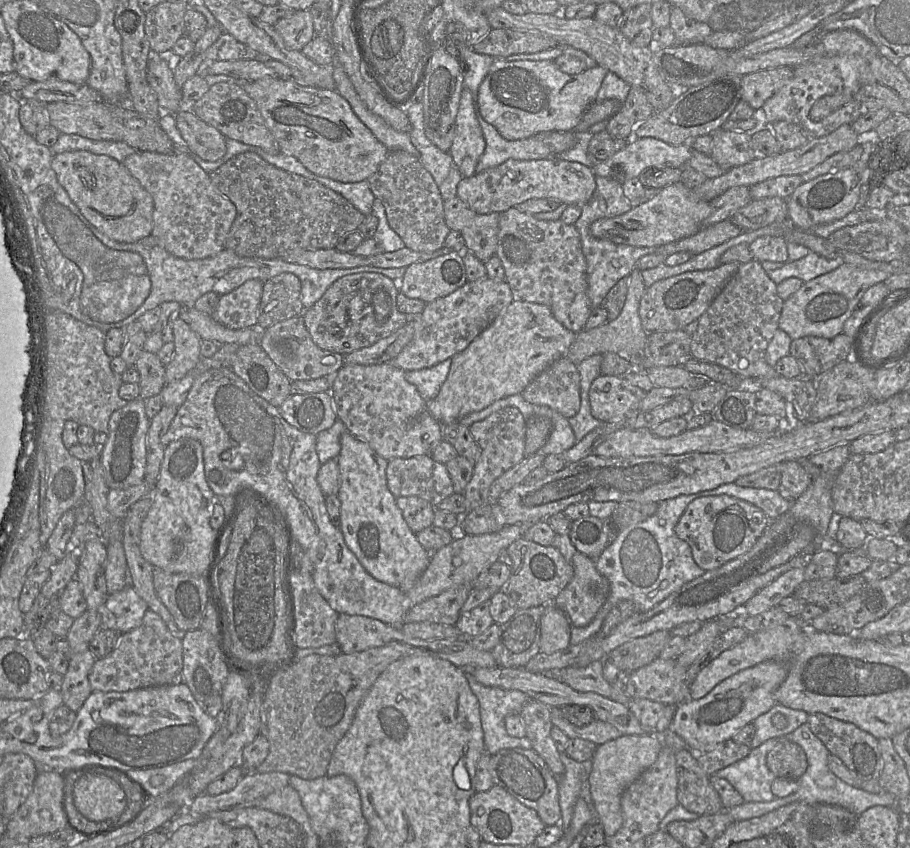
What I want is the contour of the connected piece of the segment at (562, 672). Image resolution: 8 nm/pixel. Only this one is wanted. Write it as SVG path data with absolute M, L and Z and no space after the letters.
M594 661L585 667L574 665L544 673L576 691L594 692L610 700L627 705L631 698L625 691L624 681L609 683L603 677L603 661Z

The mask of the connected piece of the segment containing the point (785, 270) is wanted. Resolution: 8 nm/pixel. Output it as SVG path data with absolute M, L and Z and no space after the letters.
M810 251L805 257L792 262L787 261L781 268L766 273L776 285L792 277L805 283L835 270L843 263L841 258L827 259Z

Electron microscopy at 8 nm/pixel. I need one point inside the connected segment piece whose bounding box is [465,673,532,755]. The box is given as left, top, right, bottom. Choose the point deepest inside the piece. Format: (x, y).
(495, 703)

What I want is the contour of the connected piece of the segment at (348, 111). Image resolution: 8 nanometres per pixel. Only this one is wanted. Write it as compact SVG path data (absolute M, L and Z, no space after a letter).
M270 77L246 82L242 88L256 102L267 128L279 144L280 151L297 158L314 174L345 183L361 182L378 170L390 152L336 90L301 86L289 79Z

